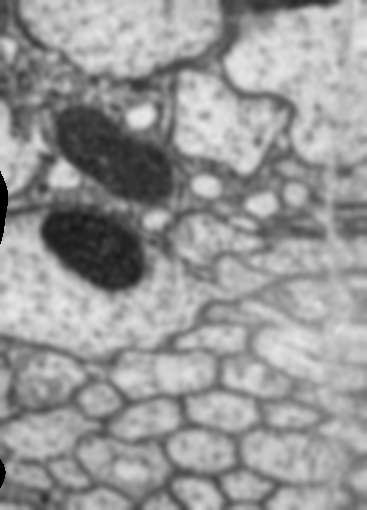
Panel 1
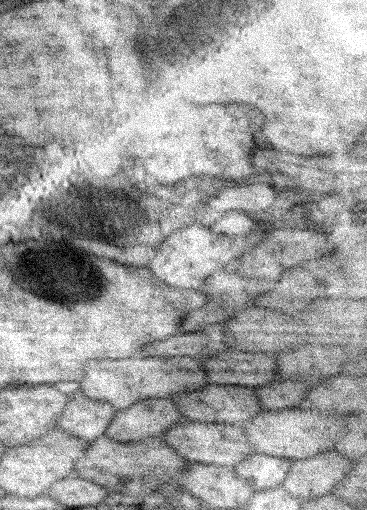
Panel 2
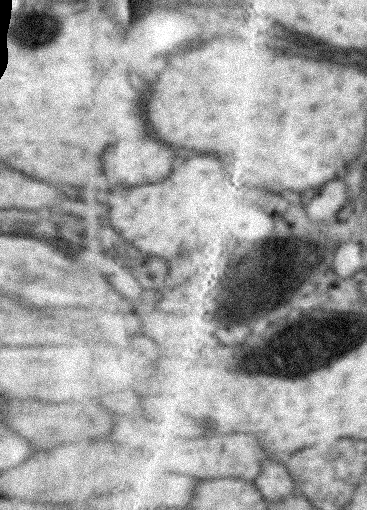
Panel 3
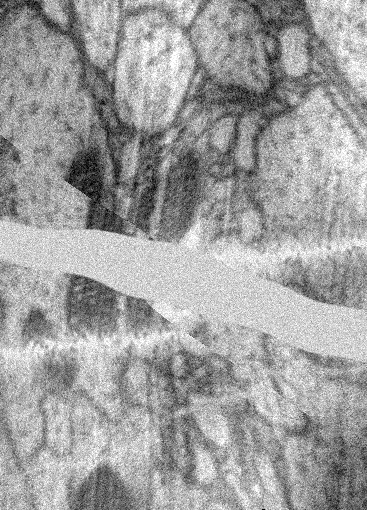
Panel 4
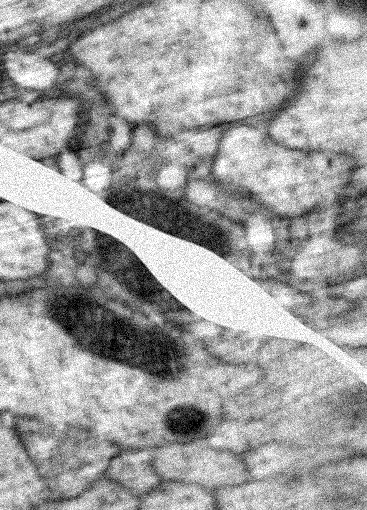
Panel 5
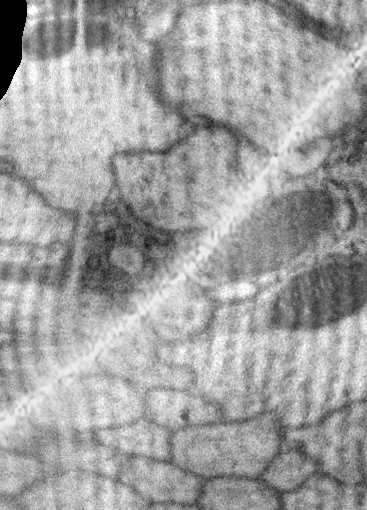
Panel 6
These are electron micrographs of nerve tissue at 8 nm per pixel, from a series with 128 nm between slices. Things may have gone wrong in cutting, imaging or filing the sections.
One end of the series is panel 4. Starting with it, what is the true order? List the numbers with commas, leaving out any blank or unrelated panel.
4, 5, 3, 6, 1, 2

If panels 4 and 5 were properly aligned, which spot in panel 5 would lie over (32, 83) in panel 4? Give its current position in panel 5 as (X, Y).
(23, 361)

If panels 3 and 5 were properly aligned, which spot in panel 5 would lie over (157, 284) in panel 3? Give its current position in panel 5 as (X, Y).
(264, 248)

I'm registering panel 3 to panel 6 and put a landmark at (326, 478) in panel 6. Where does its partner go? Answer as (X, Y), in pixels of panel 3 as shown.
(325, 501)

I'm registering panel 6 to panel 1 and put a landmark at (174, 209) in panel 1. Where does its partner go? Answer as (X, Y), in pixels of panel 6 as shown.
(235, 280)

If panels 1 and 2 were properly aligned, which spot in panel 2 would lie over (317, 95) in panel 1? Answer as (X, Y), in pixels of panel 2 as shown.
(304, 95)

